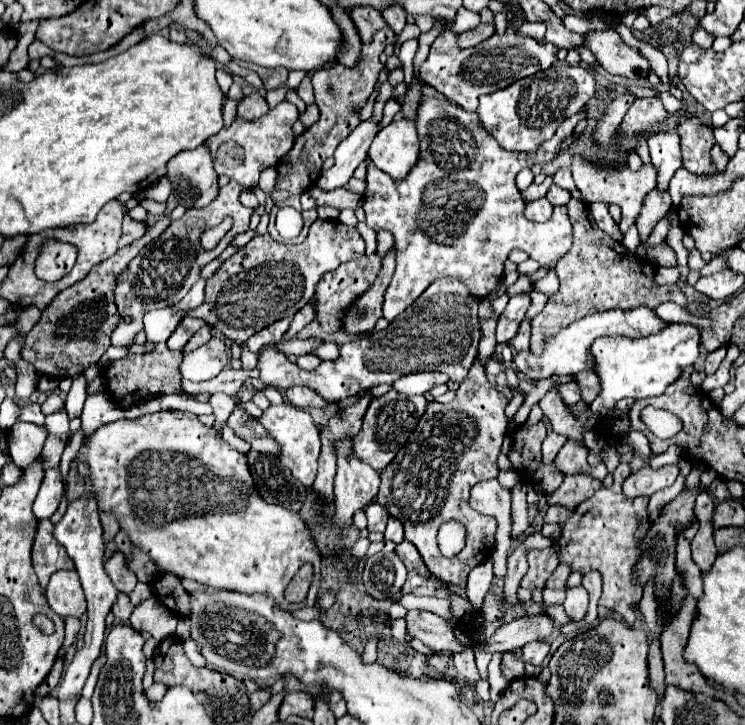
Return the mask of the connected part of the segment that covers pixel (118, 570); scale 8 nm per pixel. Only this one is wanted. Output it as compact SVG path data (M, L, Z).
M114 552L112 558L104 564L104 568L106 568L110 580L114 582L114 586L118 588L118 592L130 594L130 592L134 590L134 586L138 584L138 578L136 578L136 574L128 568L128 564L126 564L122 552Z

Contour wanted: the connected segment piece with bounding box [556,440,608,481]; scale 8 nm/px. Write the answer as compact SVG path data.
M568 440L562 450L558 452L556 456L556 468L564 474L564 476L574 476L577 473L587 473L593 476L593 478L603 481L607 473L594 473L594 469L588 466L586 462L586 446L582 442L574 442L574 440Z

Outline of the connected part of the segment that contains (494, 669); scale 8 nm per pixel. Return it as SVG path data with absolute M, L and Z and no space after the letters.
M494 653L488 665L488 682L490 684L490 701L495 704L500 698L509 682L501 673L501 653Z

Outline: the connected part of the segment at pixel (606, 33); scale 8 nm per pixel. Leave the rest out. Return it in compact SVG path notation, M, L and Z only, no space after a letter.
M614 28L592 30L584 34L584 46L596 56L602 68L624 78L646 76L650 64L640 52L626 46Z

